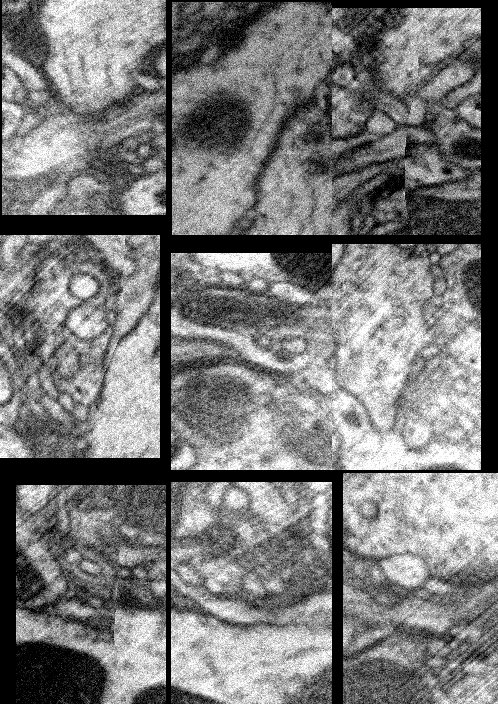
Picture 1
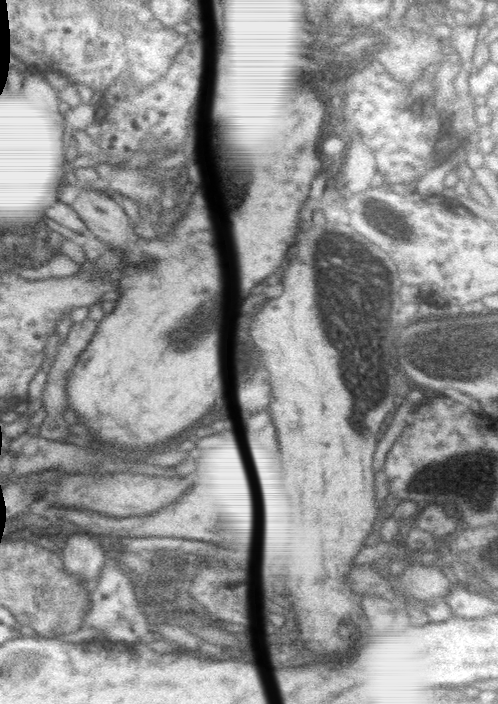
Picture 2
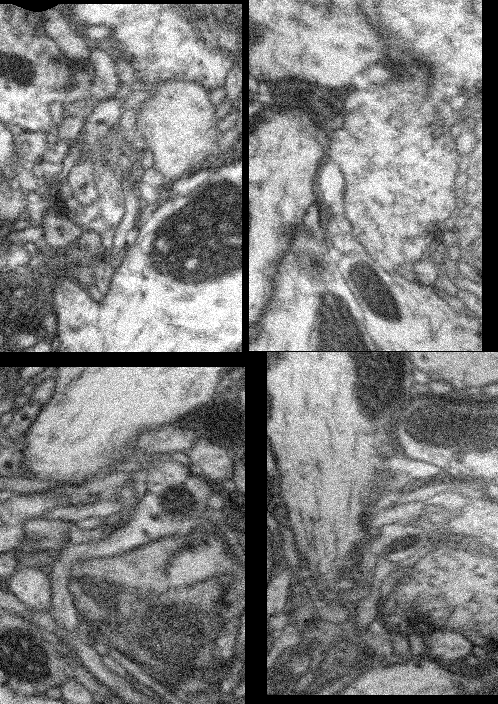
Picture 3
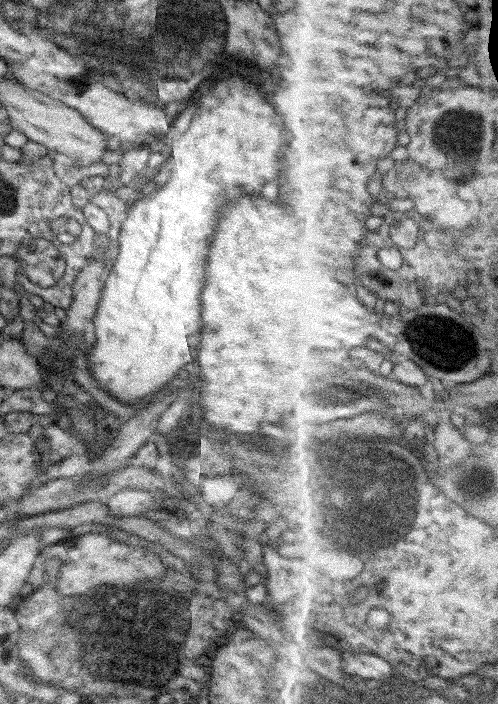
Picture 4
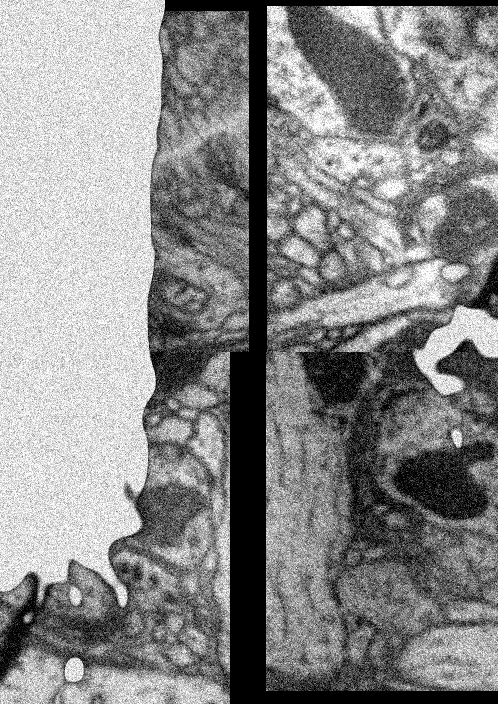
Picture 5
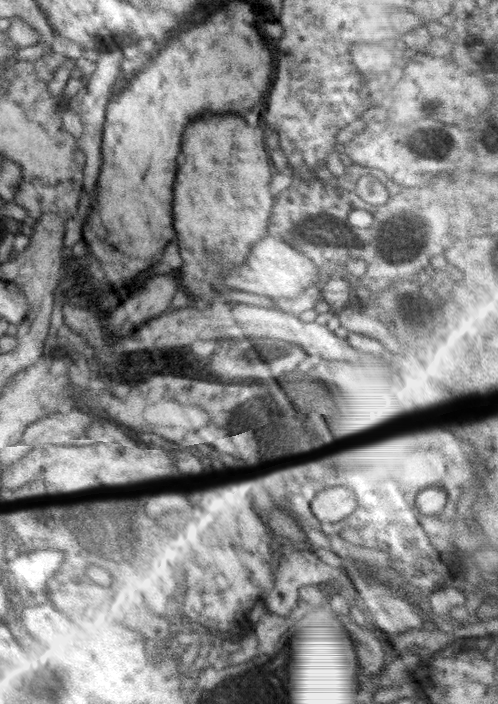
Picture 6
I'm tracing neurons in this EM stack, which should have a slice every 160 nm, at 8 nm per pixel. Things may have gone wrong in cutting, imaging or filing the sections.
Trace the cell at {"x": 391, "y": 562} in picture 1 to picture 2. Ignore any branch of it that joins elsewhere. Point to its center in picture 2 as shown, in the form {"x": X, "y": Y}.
{"x": 467, "y": 605}

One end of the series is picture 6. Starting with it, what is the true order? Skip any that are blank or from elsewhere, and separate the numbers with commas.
6, 4, 1, 3, 2, 5

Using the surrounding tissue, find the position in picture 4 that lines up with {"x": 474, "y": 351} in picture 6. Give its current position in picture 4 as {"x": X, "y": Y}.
{"x": 496, "y": 382}

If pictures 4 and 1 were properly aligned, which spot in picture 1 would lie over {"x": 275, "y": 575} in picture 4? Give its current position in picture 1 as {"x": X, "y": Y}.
{"x": 112, "y": 198}

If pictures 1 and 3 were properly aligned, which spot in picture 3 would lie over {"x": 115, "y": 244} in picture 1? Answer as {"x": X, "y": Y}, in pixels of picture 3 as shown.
{"x": 132, "y": 117}

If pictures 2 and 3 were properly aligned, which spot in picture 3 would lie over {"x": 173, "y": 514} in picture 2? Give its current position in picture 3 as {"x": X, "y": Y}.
{"x": 114, "y": 587}

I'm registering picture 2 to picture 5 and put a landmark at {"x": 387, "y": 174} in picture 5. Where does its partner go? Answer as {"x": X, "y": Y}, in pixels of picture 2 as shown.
{"x": 173, "y": 140}

